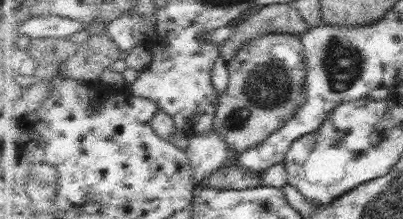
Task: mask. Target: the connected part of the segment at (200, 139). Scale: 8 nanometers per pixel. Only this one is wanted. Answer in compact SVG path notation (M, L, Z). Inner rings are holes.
M217 129L199 135L193 134L190 138L188 153L197 183L207 180L217 170L235 159L233 147Z

